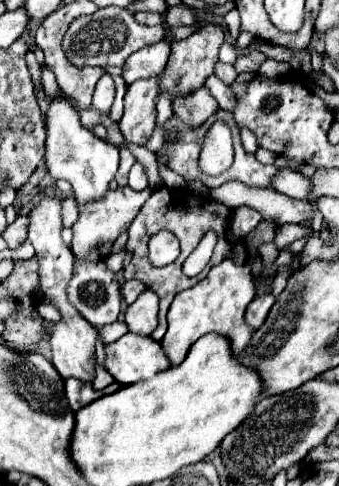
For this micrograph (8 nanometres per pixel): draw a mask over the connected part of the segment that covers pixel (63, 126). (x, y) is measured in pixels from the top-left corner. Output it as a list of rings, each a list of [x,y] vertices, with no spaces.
[[[64,99],[50,101],[50,109],[46,115],[46,135],[48,137],[46,137],[44,163],[48,167],[50,177],[54,181],[56,179],[70,181],[78,205],[100,201],[106,195],[108,185],[118,169],[118,147],[94,137],[92,131],[84,129],[80,125],[76,109]]]

